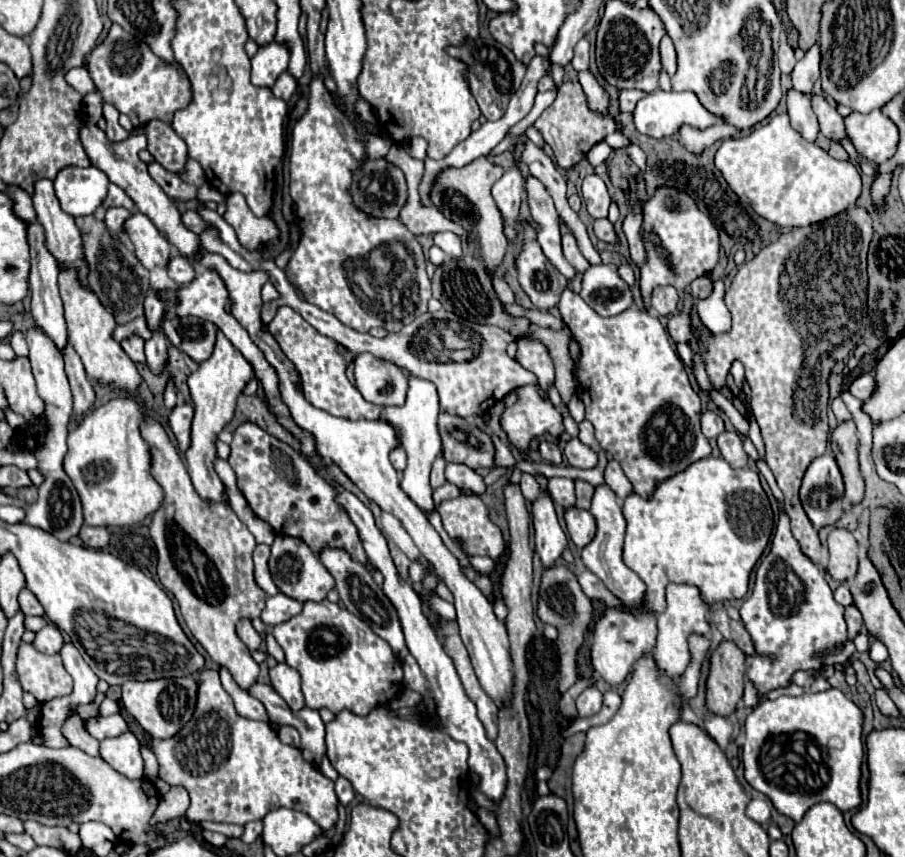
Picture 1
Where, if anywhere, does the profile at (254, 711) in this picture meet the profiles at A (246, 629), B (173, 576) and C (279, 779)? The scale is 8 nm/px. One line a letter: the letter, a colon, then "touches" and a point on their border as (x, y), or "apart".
A: apart
B: touches (233, 679)
C: touches (234, 704)

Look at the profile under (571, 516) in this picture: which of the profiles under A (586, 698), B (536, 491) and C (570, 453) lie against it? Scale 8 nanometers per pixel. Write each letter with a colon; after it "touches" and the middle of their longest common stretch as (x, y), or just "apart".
A: apart
B: apart
C: apart

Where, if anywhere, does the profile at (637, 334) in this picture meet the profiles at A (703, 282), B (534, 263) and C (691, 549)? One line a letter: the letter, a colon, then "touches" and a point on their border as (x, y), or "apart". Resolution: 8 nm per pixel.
A: apart
B: touches (560, 295)
C: touches (667, 479)

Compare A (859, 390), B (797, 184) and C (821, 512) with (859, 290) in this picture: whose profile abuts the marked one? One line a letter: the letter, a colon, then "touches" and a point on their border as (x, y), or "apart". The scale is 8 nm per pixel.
A: apart
B: touches (822, 220)
C: touches (800, 488)

